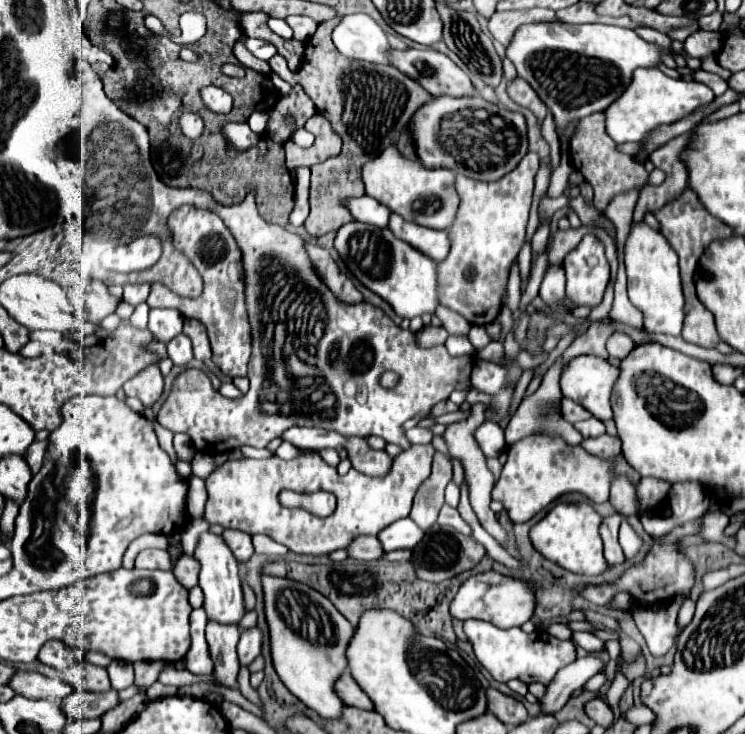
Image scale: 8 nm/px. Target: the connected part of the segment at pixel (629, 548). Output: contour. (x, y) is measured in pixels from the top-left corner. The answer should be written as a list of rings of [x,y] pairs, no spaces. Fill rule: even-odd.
[[[623,519],[620,524],[618,540],[627,559],[634,557],[643,545],[643,541],[626,519]]]

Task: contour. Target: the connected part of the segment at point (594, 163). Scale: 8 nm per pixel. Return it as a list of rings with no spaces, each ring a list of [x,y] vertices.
[[[592,114],[584,120],[580,120],[580,126],[570,142],[570,156],[572,164],[578,172],[582,172],[584,180],[594,188],[594,206],[602,212],[606,204],[612,200],[612,196],[628,192],[632,188],[642,188],[648,180],[648,172],[644,170],[644,164],[634,160],[628,154],[620,154],[616,150],[616,142],[608,138],[604,130],[604,114]]]

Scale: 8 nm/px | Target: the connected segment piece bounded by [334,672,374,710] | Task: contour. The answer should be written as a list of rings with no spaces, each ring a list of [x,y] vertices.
[[[346,672],[342,674],[336,684],[334,684],[334,692],[340,696],[342,702],[346,702],[346,706],[356,706],[362,710],[372,710],[372,700],[360,690],[360,686],[356,686],[356,682],[352,682],[352,676]]]

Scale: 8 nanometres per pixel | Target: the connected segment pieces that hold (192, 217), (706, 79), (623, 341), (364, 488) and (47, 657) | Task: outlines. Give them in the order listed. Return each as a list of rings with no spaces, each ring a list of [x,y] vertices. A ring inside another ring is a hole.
[[[180,206],[168,216],[168,230],[172,234],[172,246],[182,252],[202,274],[204,292],[200,298],[182,298],[168,290],[166,286],[152,284],[146,304],[150,308],[174,308],[188,318],[196,318],[206,326],[212,362],[226,376],[246,376],[250,360],[250,326],[244,306],[244,270],[240,262],[240,250],[220,220],[218,214],[194,206]]]
[[[698,69],[692,74],[692,78],[696,80],[696,82],[702,82],[702,84],[706,84],[712,92],[714,92],[715,96],[720,96],[728,90],[728,84],[726,84],[726,80],[722,79],[717,74],[704,71],[702,69]]]
[[[614,332],[610,338],[608,338],[608,354],[610,356],[616,356],[616,358],[624,358],[632,348],[634,348],[634,340],[624,334],[624,332]]]
[[[432,444],[410,446],[398,458],[394,458],[394,466],[384,478],[368,478],[354,468],[350,474],[340,476],[336,468],[328,466],[318,454],[306,454],[294,460],[282,460],[278,456],[266,460],[230,460],[206,480],[208,502],[204,518],[210,524],[220,524],[224,528],[242,530],[248,534],[266,534],[296,554],[330,554],[338,548],[346,548],[362,534],[376,536],[392,522],[406,518],[420,482],[430,476],[432,456]],[[282,490],[294,490],[302,494],[326,490],[338,498],[338,506],[328,518],[312,516],[306,510],[288,510],[278,502],[278,494]]]
[[[48,642],[48,646],[44,646],[44,650],[40,650],[38,660],[42,664],[62,672],[70,666],[82,664],[84,662],[84,652],[76,650],[76,648],[70,648],[70,646],[64,646],[62,642]]]

